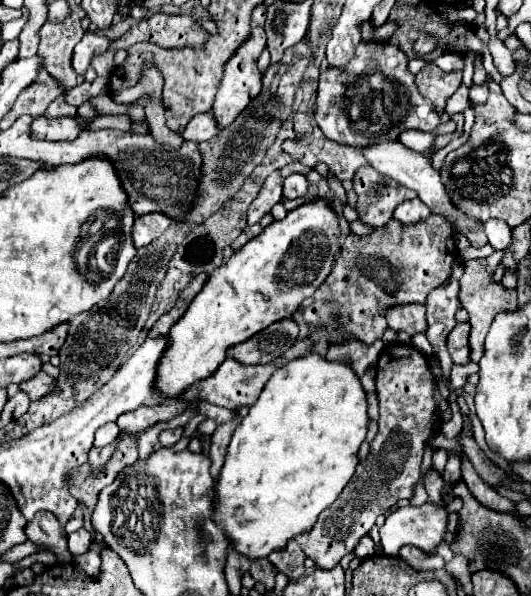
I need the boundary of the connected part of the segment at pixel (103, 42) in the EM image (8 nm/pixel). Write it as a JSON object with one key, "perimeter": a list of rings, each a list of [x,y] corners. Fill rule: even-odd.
{"perimeter":[[[86,32],[82,36],[82,40],[76,44],[74,48],[74,58],[72,58],[72,66],[76,70],[76,74],[84,74],[90,66],[90,60],[92,56],[96,54],[102,54],[110,44],[110,38],[106,38],[104,34],[98,34],[98,32]]]}

